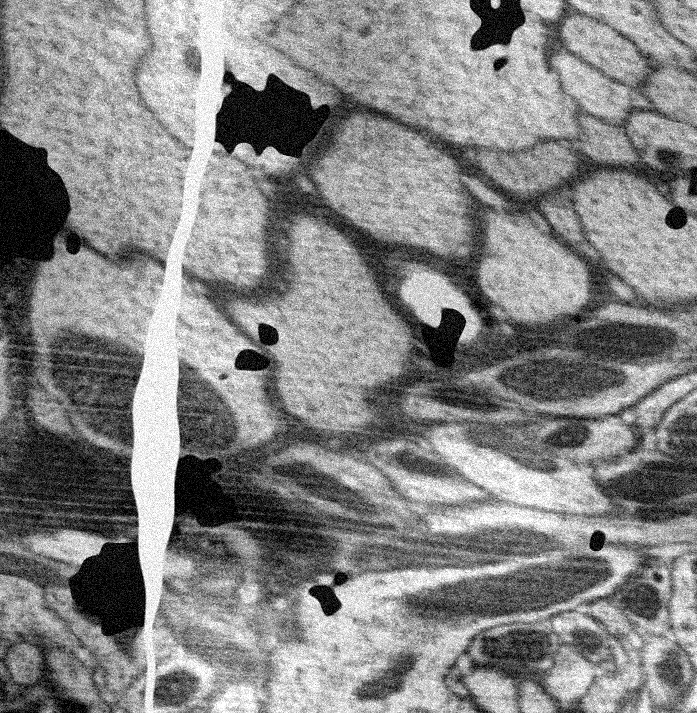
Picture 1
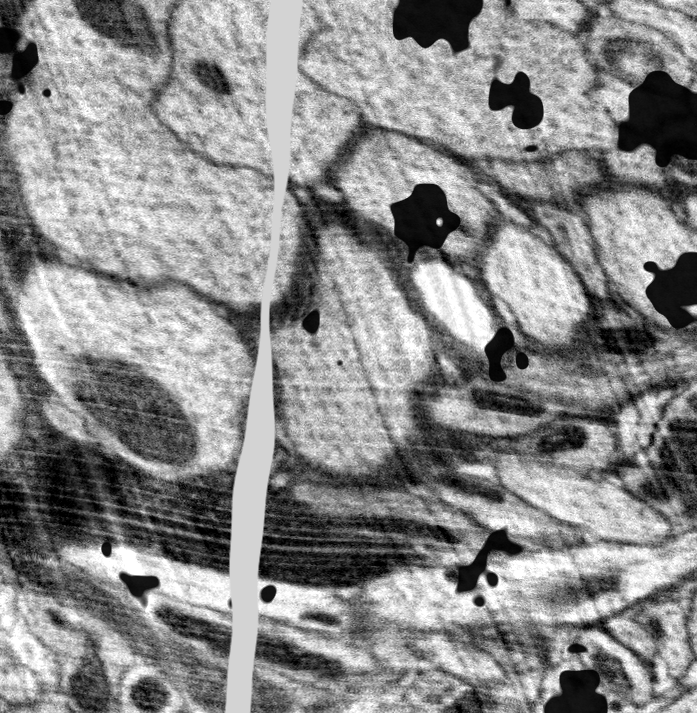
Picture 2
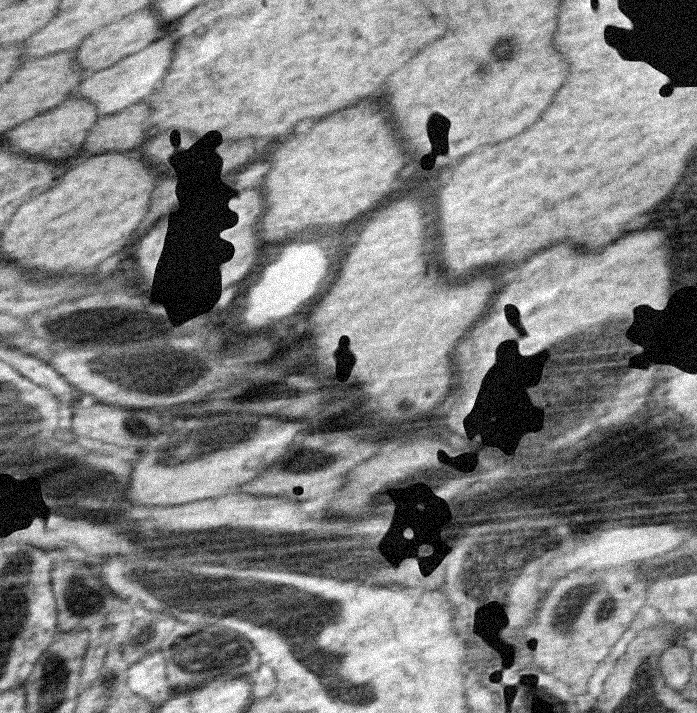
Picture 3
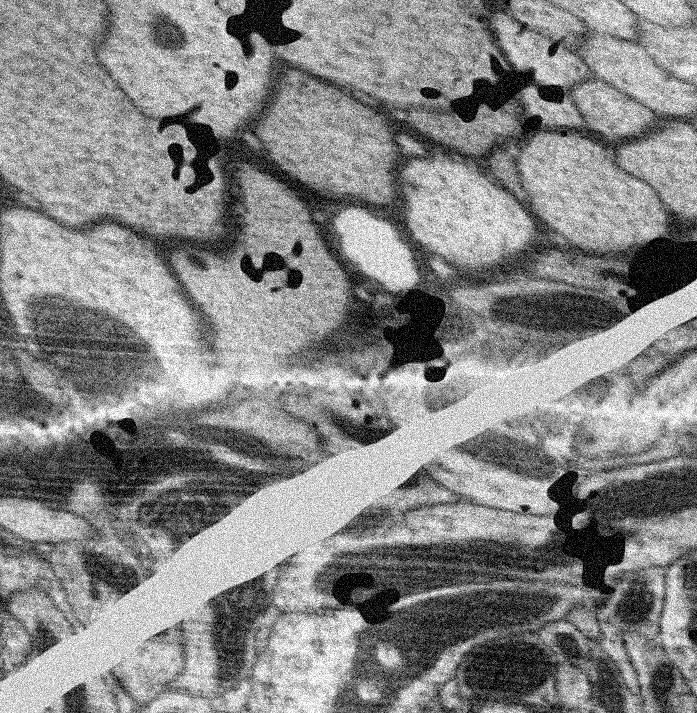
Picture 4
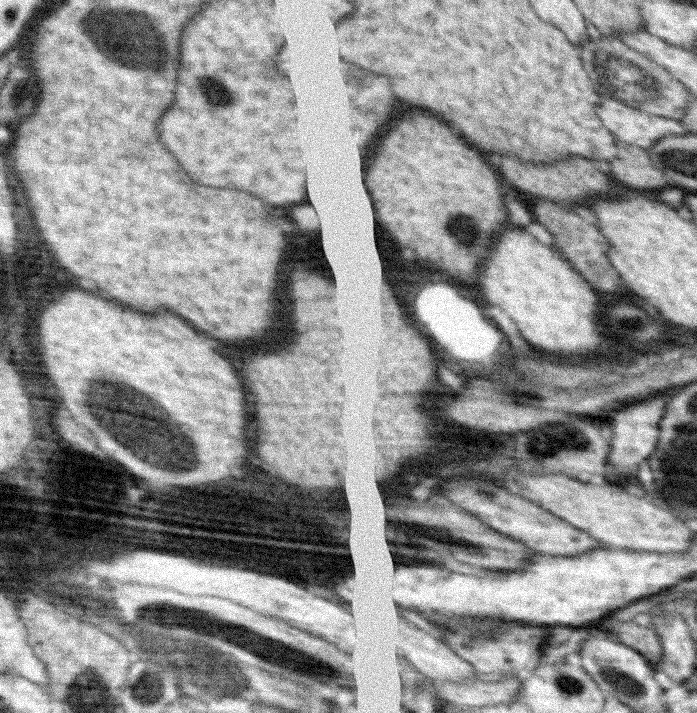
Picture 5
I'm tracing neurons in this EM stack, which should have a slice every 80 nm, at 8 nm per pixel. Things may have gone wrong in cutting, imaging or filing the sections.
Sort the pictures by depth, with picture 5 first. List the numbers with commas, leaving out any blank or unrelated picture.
5, 2, 1, 3, 4

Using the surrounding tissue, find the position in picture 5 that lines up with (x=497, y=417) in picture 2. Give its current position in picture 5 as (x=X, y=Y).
(x=492, y=411)

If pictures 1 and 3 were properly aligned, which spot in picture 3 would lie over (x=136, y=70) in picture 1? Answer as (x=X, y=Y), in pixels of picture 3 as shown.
(x=554, y=77)

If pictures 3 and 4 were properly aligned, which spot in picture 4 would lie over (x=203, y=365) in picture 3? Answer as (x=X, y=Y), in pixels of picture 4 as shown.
(x=472, y=353)

